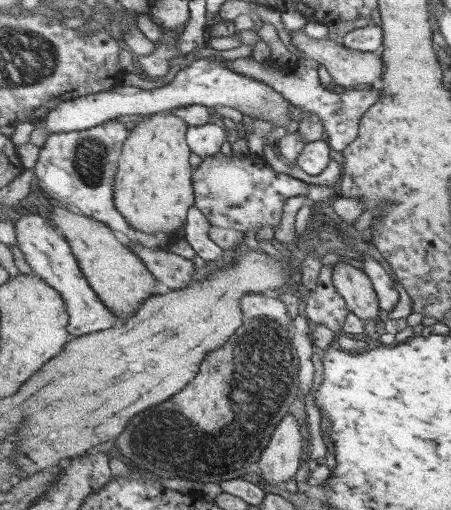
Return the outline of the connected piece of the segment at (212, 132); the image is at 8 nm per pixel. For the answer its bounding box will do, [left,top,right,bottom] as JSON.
[187,123,228,158]

